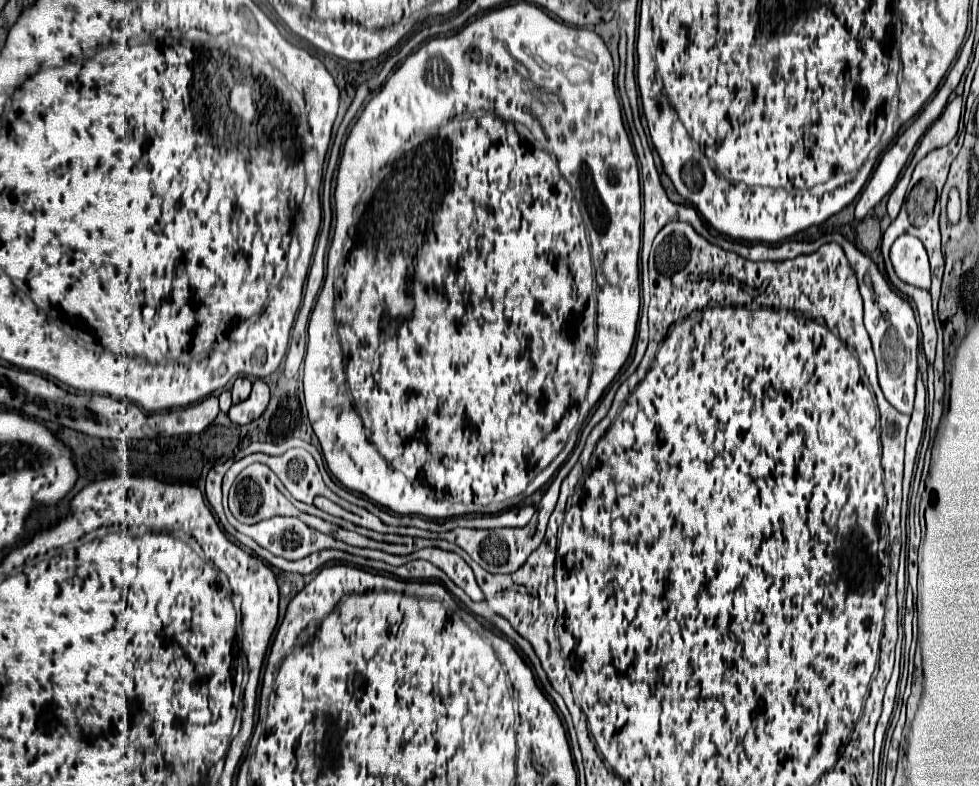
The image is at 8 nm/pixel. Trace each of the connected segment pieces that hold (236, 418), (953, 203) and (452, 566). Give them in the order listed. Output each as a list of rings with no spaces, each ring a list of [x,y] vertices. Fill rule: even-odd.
[[[258,379],[252,385],[250,397],[238,405],[232,405],[232,409],[228,411],[228,417],[238,425],[246,425],[246,423],[258,419],[266,411],[268,401],[270,401],[270,389],[264,381]]]
[[[952,187],[950,193],[948,193],[946,215],[948,215],[948,223],[952,223],[952,225],[960,221],[960,193],[958,193],[956,187]]]
[[[428,547],[428,549],[420,549],[418,553],[410,553],[412,559],[426,559],[426,561],[432,561],[436,567],[440,567],[444,573],[448,573],[448,577],[460,587],[466,591],[466,595],[472,599],[472,601],[482,601],[484,595],[480,591],[480,587],[476,585],[476,579],[474,579],[474,573],[472,569],[466,565],[466,561],[456,555],[456,553],[450,553],[450,551],[442,551],[442,549],[436,549],[436,547]]]

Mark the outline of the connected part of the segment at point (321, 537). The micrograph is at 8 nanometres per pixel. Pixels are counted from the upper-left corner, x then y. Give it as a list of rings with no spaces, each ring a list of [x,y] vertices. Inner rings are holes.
[[[226,509],[226,515],[228,515],[230,525],[232,525],[236,531],[240,531],[240,533],[248,535],[250,539],[254,539],[260,547],[268,549],[272,555],[284,557],[284,559],[290,559],[290,561],[302,559],[302,557],[306,557],[306,555],[310,555],[310,553],[314,553],[314,551],[322,551],[322,549],[344,549],[346,553],[350,553],[350,549],[352,549],[352,545],[346,545],[346,543],[334,539],[332,535],[324,535],[324,533],[316,531],[316,529],[304,525],[304,523],[302,523],[300,519],[296,519],[296,517],[272,517],[272,519],[260,521],[260,523],[256,523],[256,525],[244,525],[244,523],[236,521],[236,519],[230,515],[228,509]]]

